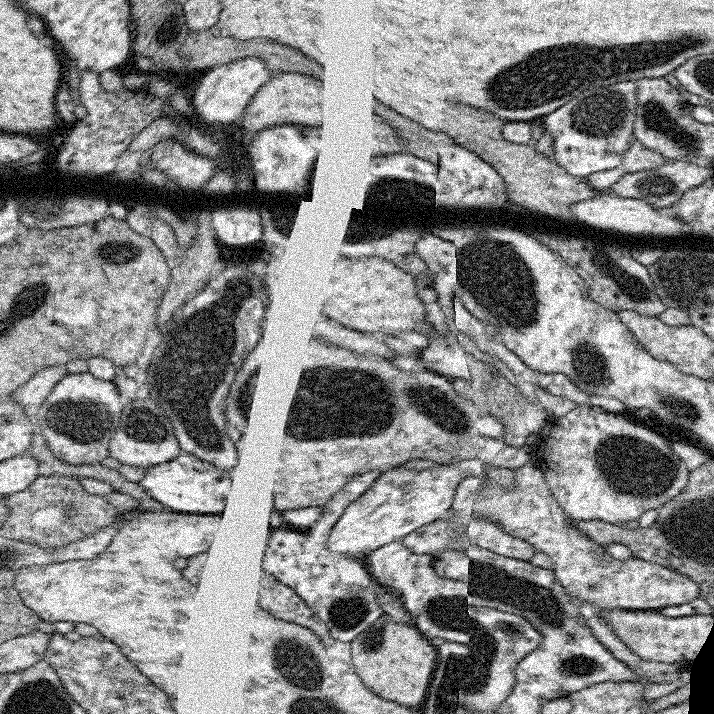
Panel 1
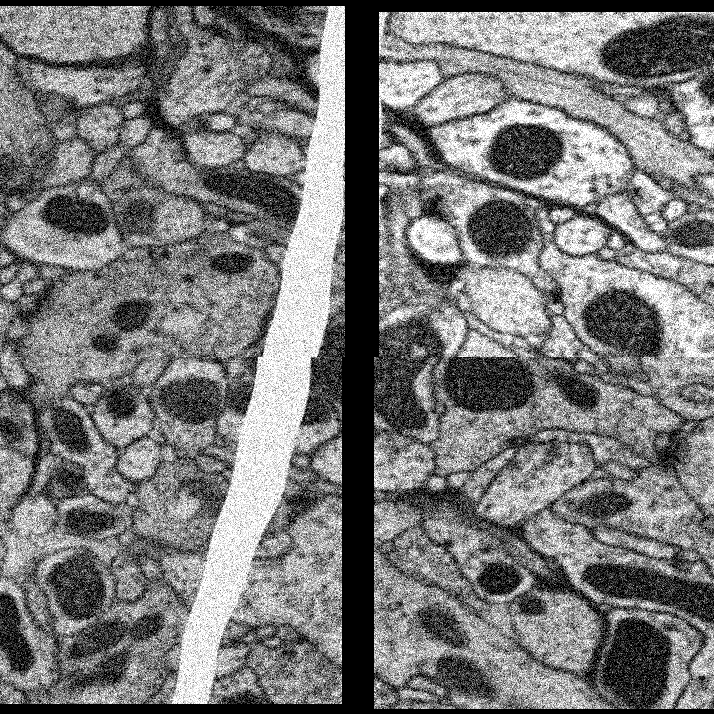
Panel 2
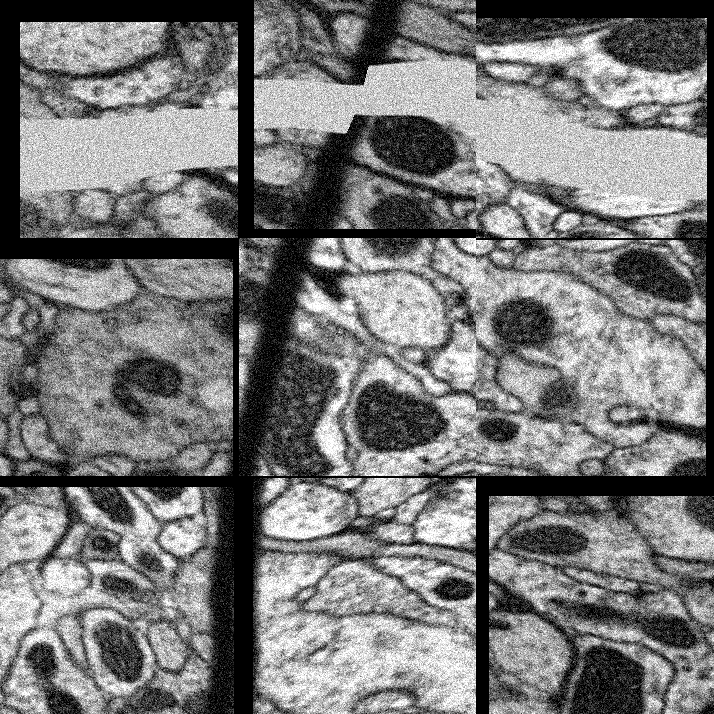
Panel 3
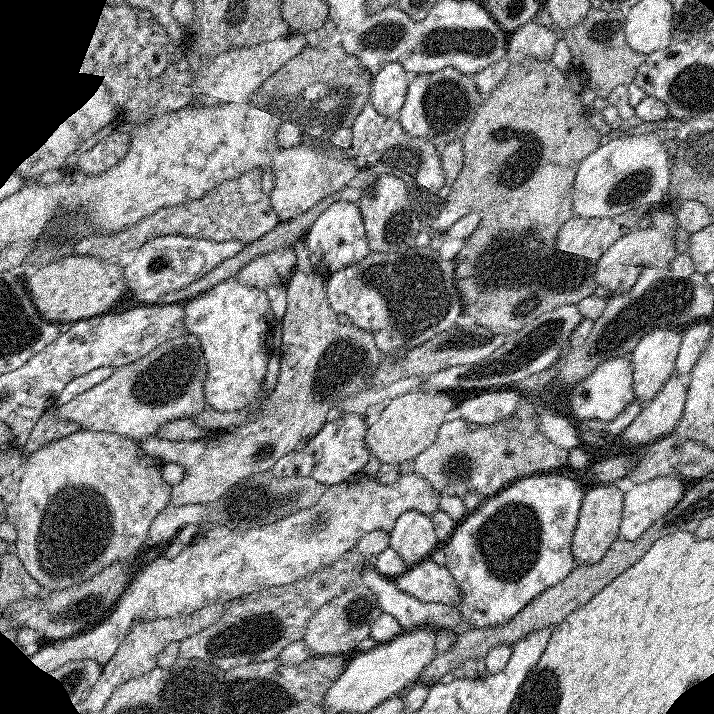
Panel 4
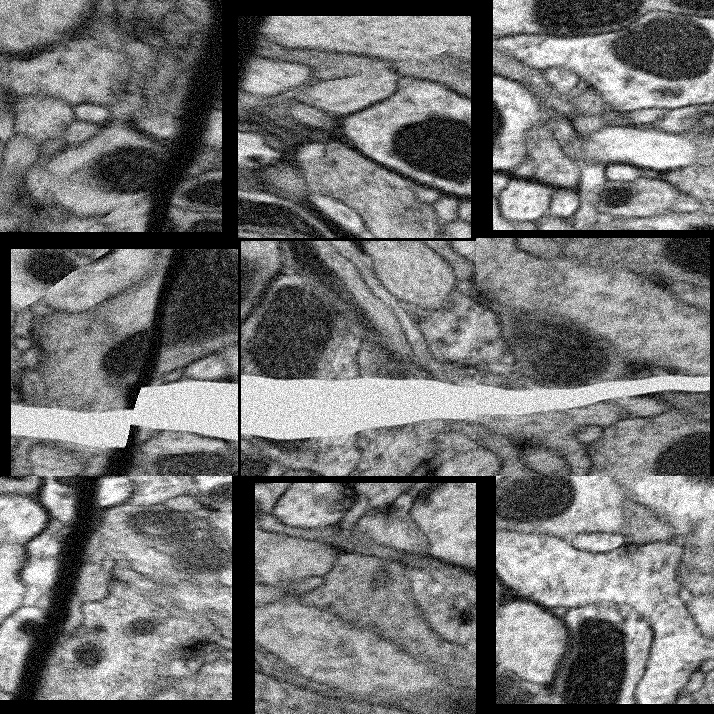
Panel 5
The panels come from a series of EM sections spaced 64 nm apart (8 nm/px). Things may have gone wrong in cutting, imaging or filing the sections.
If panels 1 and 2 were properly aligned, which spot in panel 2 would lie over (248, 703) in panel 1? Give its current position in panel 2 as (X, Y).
(388, 665)

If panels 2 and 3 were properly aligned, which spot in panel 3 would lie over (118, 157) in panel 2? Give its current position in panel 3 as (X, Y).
(143, 207)

